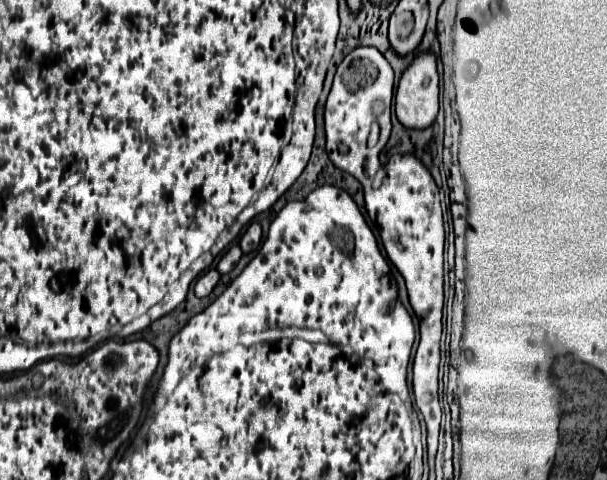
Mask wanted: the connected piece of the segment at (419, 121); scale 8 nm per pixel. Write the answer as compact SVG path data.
M417 52L411 64L403 70L397 94L395 94L395 114L399 122L407 128L427 128L435 122L439 110L439 74L437 74L437 58L433 52Z

